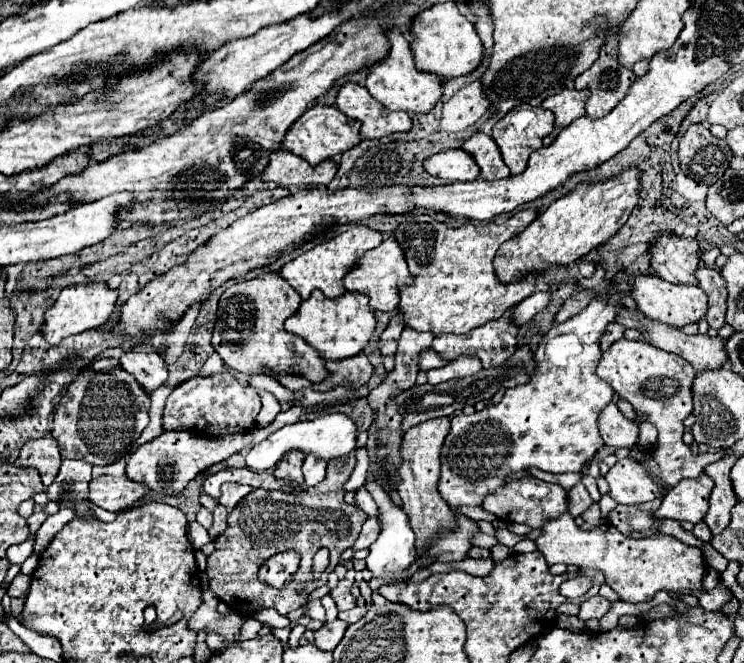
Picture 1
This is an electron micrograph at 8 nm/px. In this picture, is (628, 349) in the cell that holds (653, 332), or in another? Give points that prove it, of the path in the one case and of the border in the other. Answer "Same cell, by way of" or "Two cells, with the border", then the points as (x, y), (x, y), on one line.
Two cells, with the border (642, 339), (661, 350), (678, 354), (681, 358), (687, 360), (688, 363), (691, 363), (691, 366), (697, 372)

